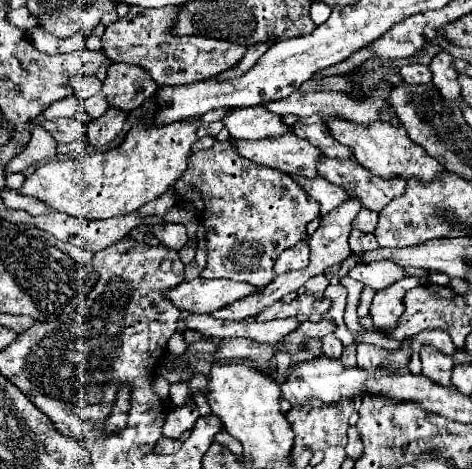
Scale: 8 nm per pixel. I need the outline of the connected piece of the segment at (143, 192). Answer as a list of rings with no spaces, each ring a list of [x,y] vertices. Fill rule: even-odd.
[[[138,120],[120,146],[82,158],[62,158],[42,164],[26,178],[20,192],[76,218],[104,220],[130,214],[162,196],[182,176],[196,140],[196,126],[188,120],[172,124],[146,124],[144,120]]]

